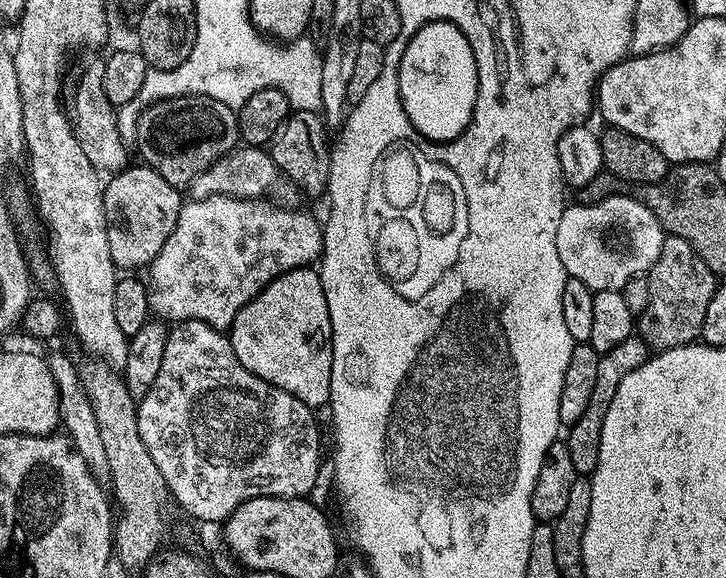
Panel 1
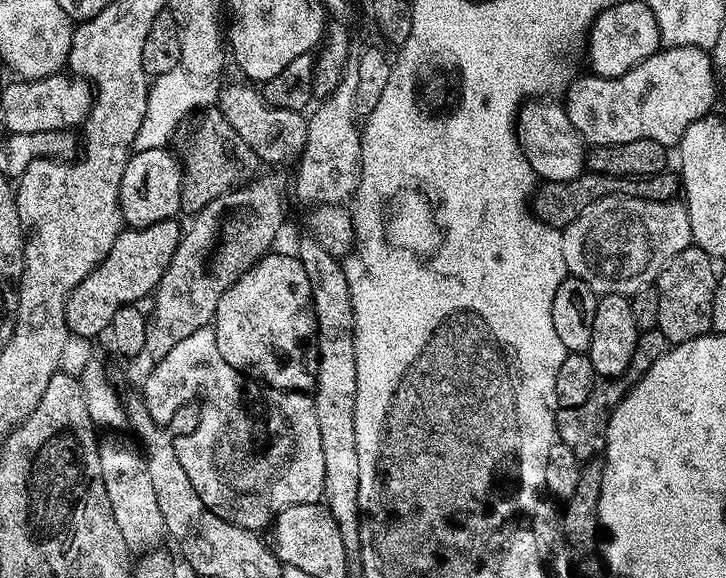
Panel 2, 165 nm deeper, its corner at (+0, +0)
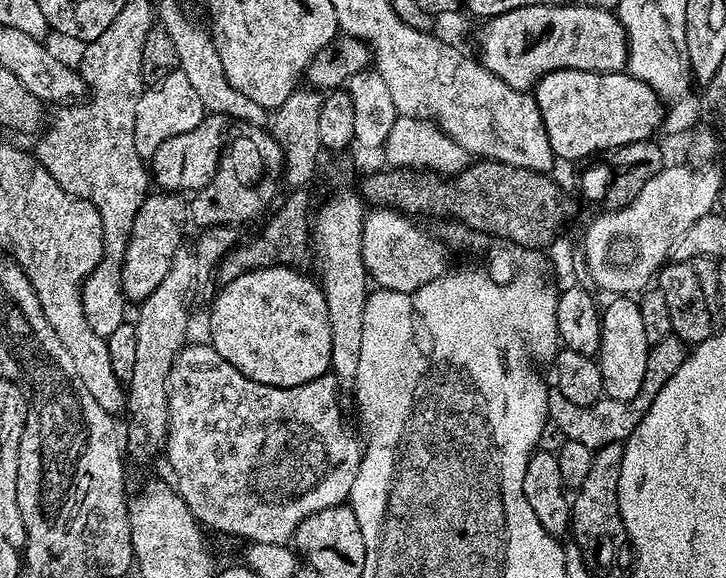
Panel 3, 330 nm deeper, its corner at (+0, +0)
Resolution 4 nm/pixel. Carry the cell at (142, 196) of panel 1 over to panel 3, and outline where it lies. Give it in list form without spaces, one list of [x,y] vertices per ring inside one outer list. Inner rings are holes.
[[[208,114],[194,129],[167,138],[150,159],[150,176],[155,187],[165,193],[177,194],[195,194],[203,190],[218,170],[220,152],[229,131],[230,124],[225,117]]]

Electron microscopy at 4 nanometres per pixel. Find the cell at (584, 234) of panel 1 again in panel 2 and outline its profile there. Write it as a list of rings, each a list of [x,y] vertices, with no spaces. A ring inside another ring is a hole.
[[[607,196],[594,202],[562,230],[562,258],[566,258],[569,273],[582,278],[600,296],[618,294],[631,298],[638,290],[655,285],[666,262],[693,243],[688,211],[683,203],[676,203],[675,199],[639,200],[629,196]]]

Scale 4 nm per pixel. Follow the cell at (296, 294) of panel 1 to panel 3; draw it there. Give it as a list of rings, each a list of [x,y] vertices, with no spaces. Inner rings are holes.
[[[295,267],[259,268],[223,285],[212,304],[212,317],[208,320],[212,349],[222,354],[230,366],[246,374],[246,378],[275,388],[302,386],[306,382],[314,382],[314,378],[329,375],[332,363],[326,298],[319,283],[309,276],[303,276]]]

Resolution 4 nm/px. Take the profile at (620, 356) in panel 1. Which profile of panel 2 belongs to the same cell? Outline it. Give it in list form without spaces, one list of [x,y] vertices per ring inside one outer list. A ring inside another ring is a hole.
[[[658,327],[643,329],[634,346],[634,358],[630,358],[630,366],[624,372],[622,378],[600,378],[597,379],[594,390],[590,390],[590,398],[582,402],[582,406],[570,406],[569,408],[560,408],[556,414],[556,434],[559,443],[570,446],[574,454],[580,461],[597,459],[603,453],[606,442],[608,441],[608,427],[610,418],[622,402],[622,398],[627,394],[629,387],[640,380],[662,354],[668,352],[670,345],[666,334]]]

